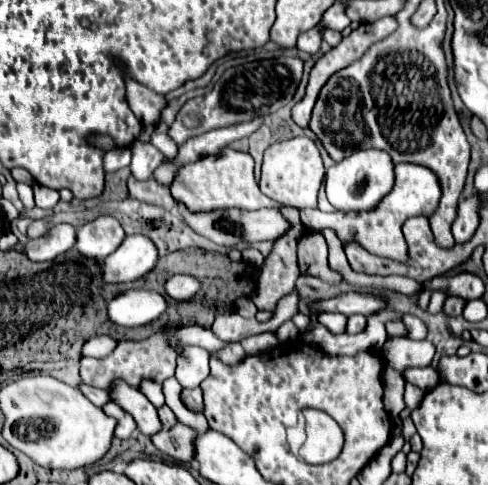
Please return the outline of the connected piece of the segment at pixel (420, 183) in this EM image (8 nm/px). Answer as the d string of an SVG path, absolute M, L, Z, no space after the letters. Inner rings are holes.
M399 163L395 165L397 181L391 189L389 195L377 205L377 209L367 211L365 215L361 213L361 233L351 233L353 241L359 241L369 253L387 257L387 259L397 259L405 261L407 259L407 245L401 233L401 225L405 219L413 215L431 215L437 209L437 203L441 199L441 187L439 179L435 177L433 171L421 167L421 165L411 165L411 163Z

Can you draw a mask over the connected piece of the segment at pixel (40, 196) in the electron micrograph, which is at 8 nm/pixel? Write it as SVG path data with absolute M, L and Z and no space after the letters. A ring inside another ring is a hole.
M39 183L33 185L33 191L35 191L35 203L41 209L53 209L59 201L59 191L43 187Z

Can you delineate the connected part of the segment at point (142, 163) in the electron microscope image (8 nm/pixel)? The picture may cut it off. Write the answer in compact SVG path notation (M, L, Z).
M135 141L131 147L131 163L129 165L133 177L139 180L147 180L153 172L165 161L165 155L161 155L151 143L139 143Z

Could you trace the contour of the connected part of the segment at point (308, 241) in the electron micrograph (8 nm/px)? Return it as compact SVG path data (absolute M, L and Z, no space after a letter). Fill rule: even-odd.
M310 232L299 239L297 258L299 269L301 269L303 275L319 277L319 279L323 279L327 285L339 285L341 275L339 275L339 273L333 273L333 271L329 269L329 265L327 265L327 243L321 232Z

